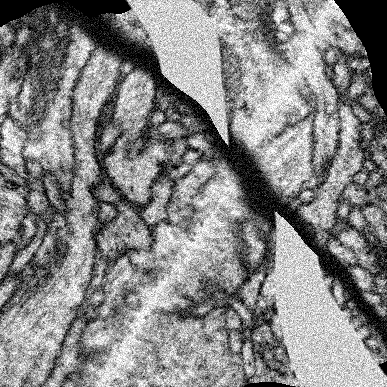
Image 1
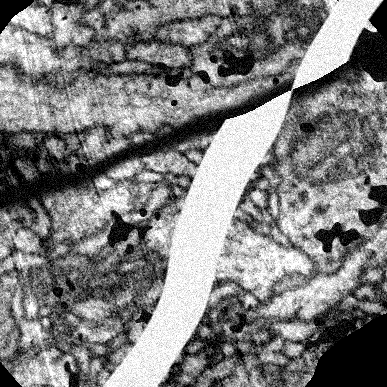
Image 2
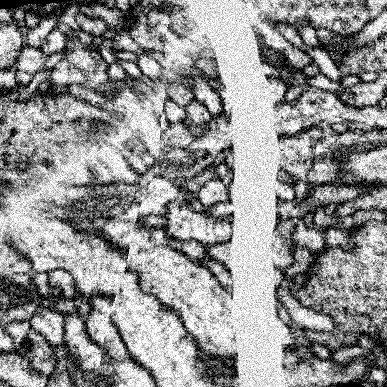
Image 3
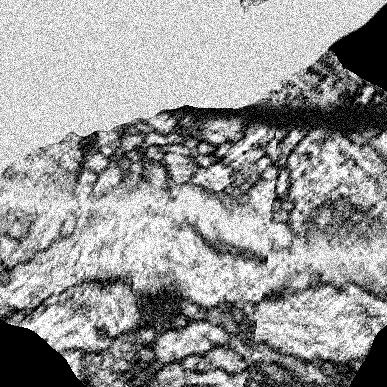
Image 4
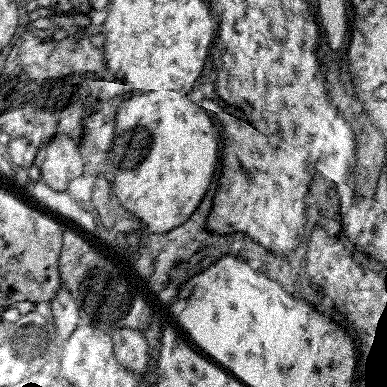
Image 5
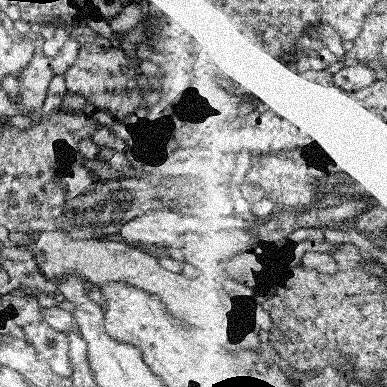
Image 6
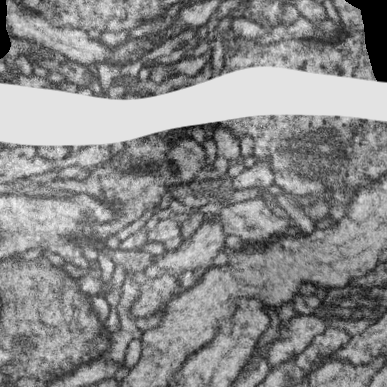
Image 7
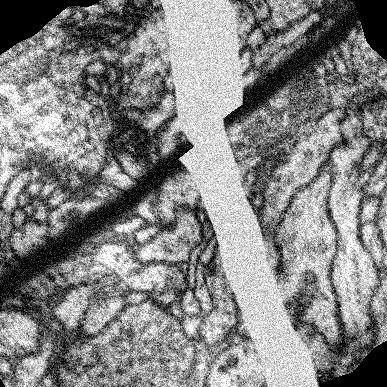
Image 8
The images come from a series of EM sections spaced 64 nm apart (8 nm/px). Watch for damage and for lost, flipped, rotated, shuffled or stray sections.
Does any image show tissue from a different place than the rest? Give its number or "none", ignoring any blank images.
5

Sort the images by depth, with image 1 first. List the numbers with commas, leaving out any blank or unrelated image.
1, 2, 4, 7, 3, 6, 8

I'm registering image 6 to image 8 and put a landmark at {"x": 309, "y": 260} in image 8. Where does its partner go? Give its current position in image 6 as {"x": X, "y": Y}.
{"x": 147, "y": 334}

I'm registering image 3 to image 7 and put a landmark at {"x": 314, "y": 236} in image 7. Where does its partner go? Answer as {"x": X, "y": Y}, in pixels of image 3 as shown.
{"x": 59, "y": 223}

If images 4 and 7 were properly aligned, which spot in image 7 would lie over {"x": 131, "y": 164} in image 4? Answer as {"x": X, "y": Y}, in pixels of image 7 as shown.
{"x": 124, "y": 272}

